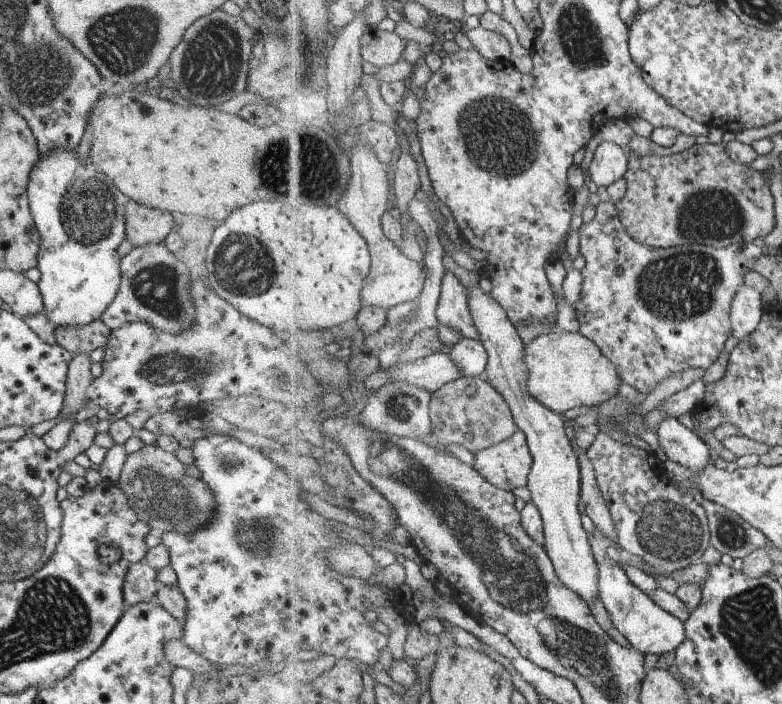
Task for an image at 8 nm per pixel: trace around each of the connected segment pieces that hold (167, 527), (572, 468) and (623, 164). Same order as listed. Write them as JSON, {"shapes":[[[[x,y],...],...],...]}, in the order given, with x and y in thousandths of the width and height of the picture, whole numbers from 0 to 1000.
{"shapes":[[[[183,632],[178,639],[161,645],[150,690],[157,697],[164,717],[173,726],[175,736],[185,740],[193,751],[201,750],[205,757],[226,754],[228,759],[242,759],[244,754],[267,744],[265,739],[269,739],[271,730],[275,729],[276,717],[265,689],[257,680],[237,675],[234,669],[234,661],[223,645],[212,643],[199,632]]],[[[602,408],[598,415],[598,433],[604,453],[614,472],[614,480],[624,497],[624,518],[620,526],[623,540],[642,561],[653,578],[664,609],[671,614],[682,646],[682,659],[675,676],[675,695],[682,714],[696,737],[699,787],[706,793],[716,822],[734,839],[738,839],[753,858],[758,849],[766,849],[767,810],[752,766],[743,744],[742,699],[744,695],[742,656],[734,638],[733,624],[728,625],[723,611],[723,597],[715,587],[697,577],[675,553],[678,528],[673,518],[673,489],[666,480],[661,463],[645,435],[616,409]]],[[[770,200],[753,236],[756,254],[766,267],[776,267],[799,253],[807,237],[802,212],[786,202]]]]}

